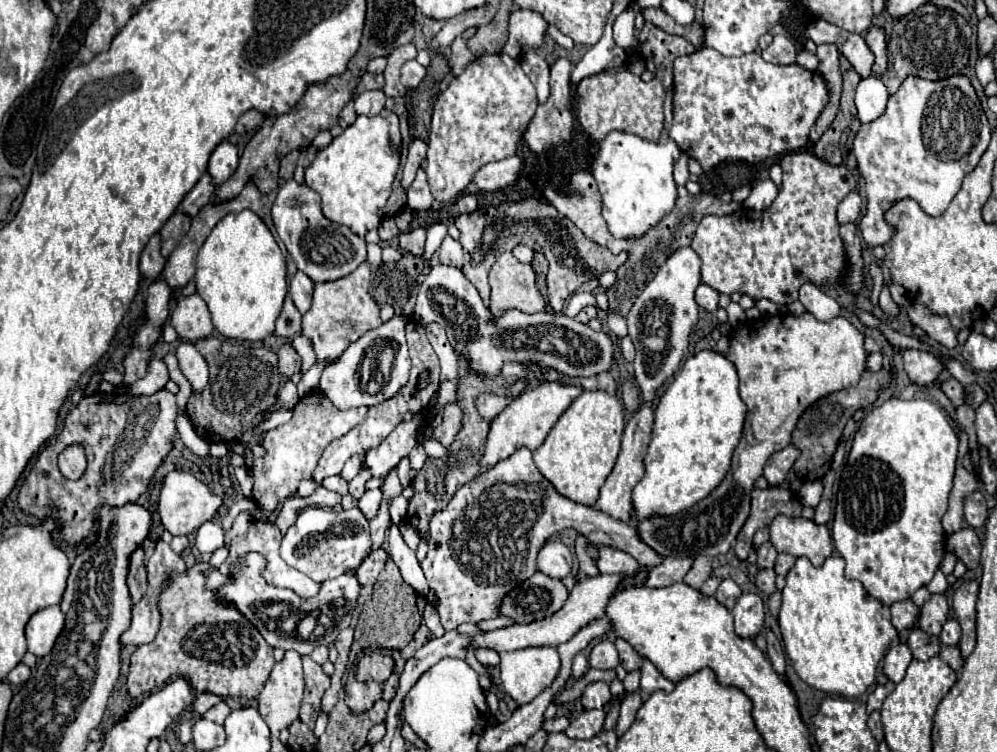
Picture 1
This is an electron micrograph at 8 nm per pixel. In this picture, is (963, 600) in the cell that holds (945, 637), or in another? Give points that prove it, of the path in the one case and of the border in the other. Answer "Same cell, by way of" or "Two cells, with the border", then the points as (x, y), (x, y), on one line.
Two cells, with the border (954, 616), (955, 619), (959, 622), (959, 625), (961, 626), (961, 638), (958, 647)

